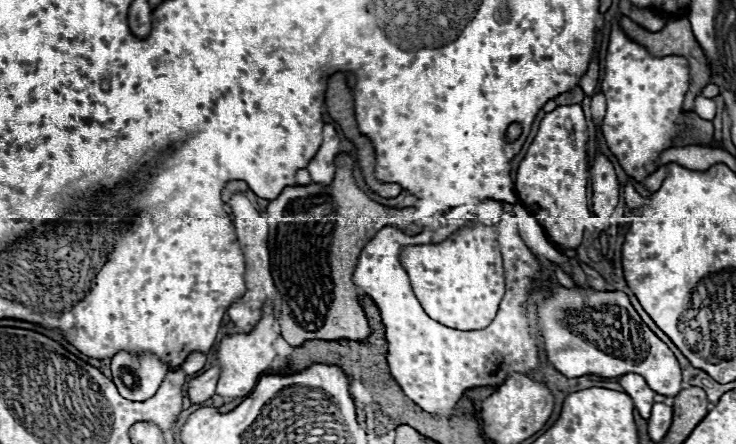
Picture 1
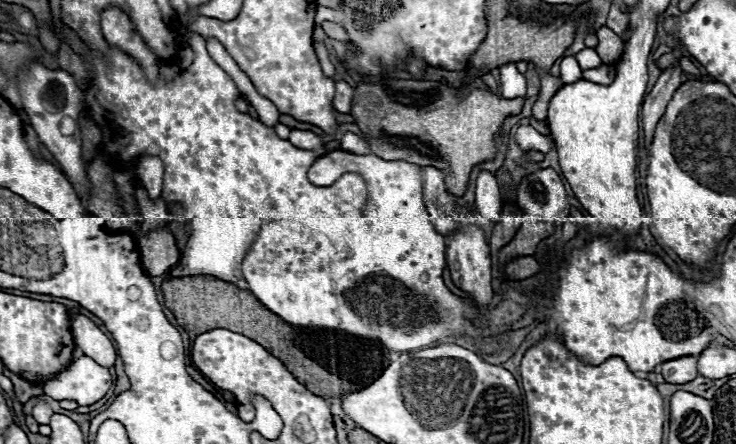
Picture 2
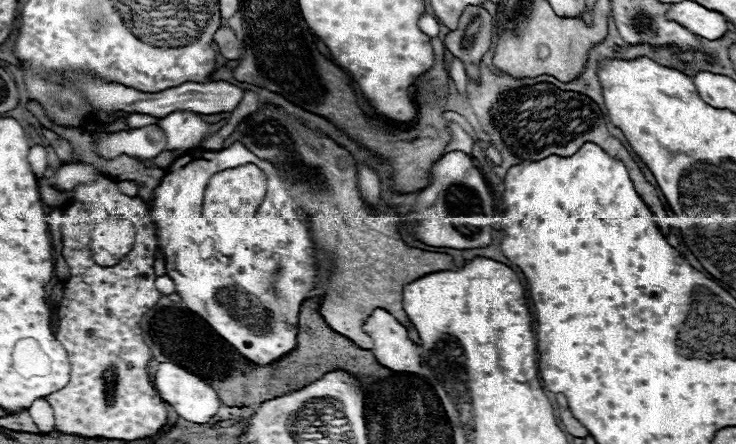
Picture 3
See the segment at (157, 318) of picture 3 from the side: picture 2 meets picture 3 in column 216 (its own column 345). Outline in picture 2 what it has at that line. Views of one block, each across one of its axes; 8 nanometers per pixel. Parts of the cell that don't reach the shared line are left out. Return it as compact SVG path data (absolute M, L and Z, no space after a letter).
M188 276L188 278L168 278L162 284L164 292L164 304L174 312L178 324L190 334L190 340L196 340L196 336L214 330L214 328L226 328L238 334L248 336L250 340L262 344L270 354L280 358L284 366L314 394L318 396L328 396L328 398L342 398L348 392L362 390L370 386L386 368L386 348L378 342L370 340L358 340L352 338L350 334L342 332L332 332L332 330L306 330L306 328L294 328L292 324L284 322L280 316L270 312L250 290L242 290L230 282L218 280L214 276Z

